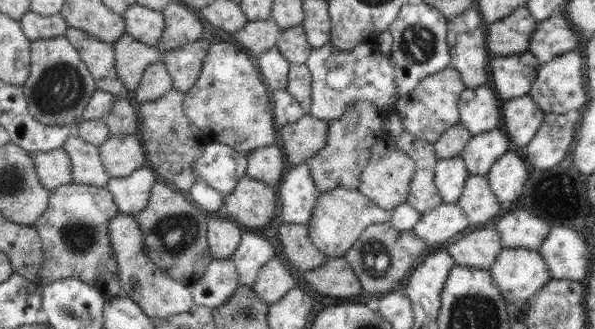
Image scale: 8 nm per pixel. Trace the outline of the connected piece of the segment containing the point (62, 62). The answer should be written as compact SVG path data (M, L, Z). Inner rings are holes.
M64 35L39 40L31 44L30 62L29 77L22 86L29 114L45 125L71 124L77 120L97 89L77 49Z

